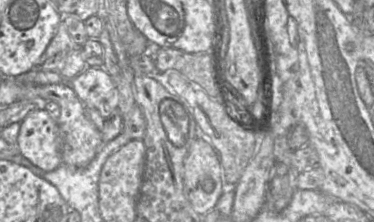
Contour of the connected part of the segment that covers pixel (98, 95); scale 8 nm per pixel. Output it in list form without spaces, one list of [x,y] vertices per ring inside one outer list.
[[[87,67],[73,79],[66,80],[84,106],[94,106],[114,94],[118,98],[118,92],[110,75],[102,67]]]

